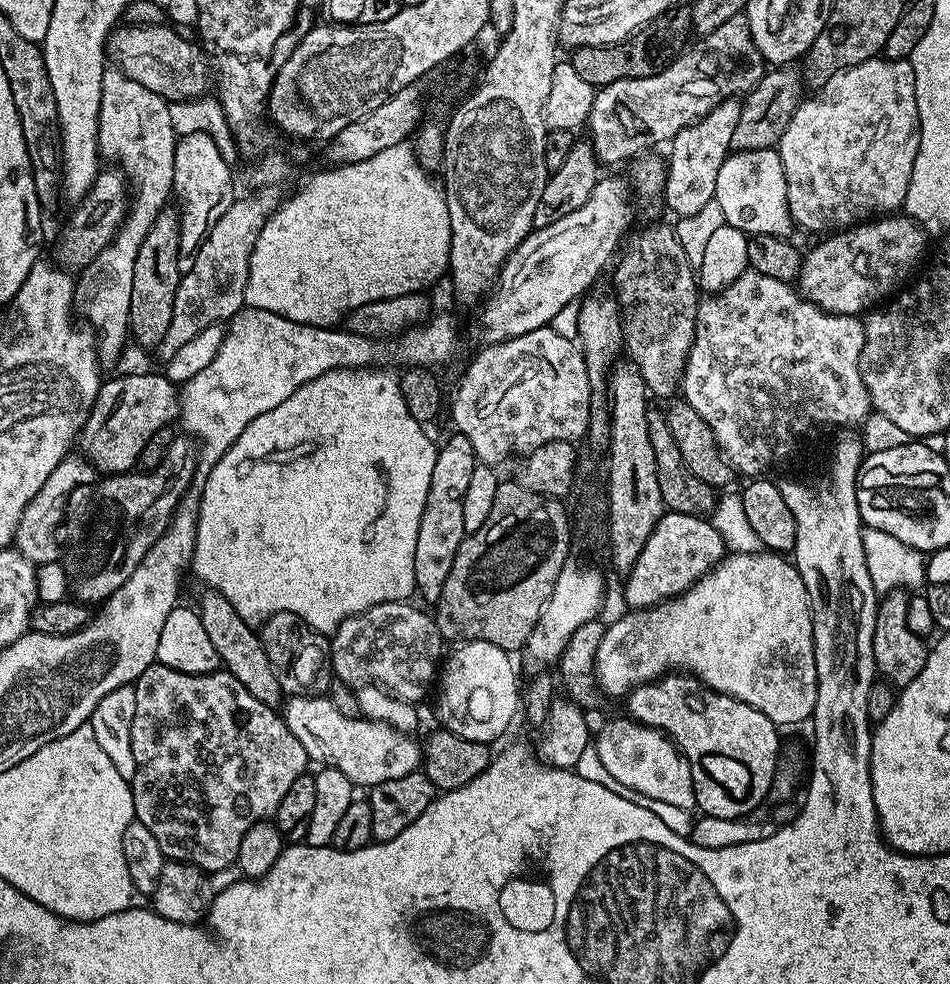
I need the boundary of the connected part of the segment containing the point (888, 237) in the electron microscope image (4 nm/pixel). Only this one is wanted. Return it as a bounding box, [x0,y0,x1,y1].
[798,214,929,316]

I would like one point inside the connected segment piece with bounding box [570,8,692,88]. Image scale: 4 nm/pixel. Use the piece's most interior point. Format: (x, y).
(655, 46)

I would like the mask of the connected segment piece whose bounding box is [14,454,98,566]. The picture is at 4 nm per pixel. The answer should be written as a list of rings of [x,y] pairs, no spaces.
[[[70,454],[54,468],[54,474],[46,480],[42,490],[34,494],[34,498],[26,506],[22,518],[16,527],[14,547],[25,556],[31,564],[43,566],[48,560],[48,543],[56,532],[56,527],[64,520],[64,511],[68,508],[68,499],[75,494],[76,488],[83,484],[95,485],[98,480],[98,470],[83,455]]]

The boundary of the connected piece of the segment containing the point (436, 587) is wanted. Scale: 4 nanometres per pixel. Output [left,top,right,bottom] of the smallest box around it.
[414,434,477,602]

